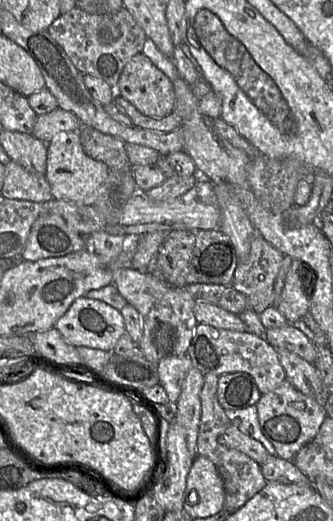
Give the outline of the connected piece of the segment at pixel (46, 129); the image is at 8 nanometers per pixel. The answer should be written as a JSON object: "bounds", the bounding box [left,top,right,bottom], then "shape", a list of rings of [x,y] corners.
{"bounds":[32,108,81,144],"shape":[[[57,108],[54,111],[37,115],[32,134],[45,144],[60,132],[78,132],[81,122],[72,112]]]}

